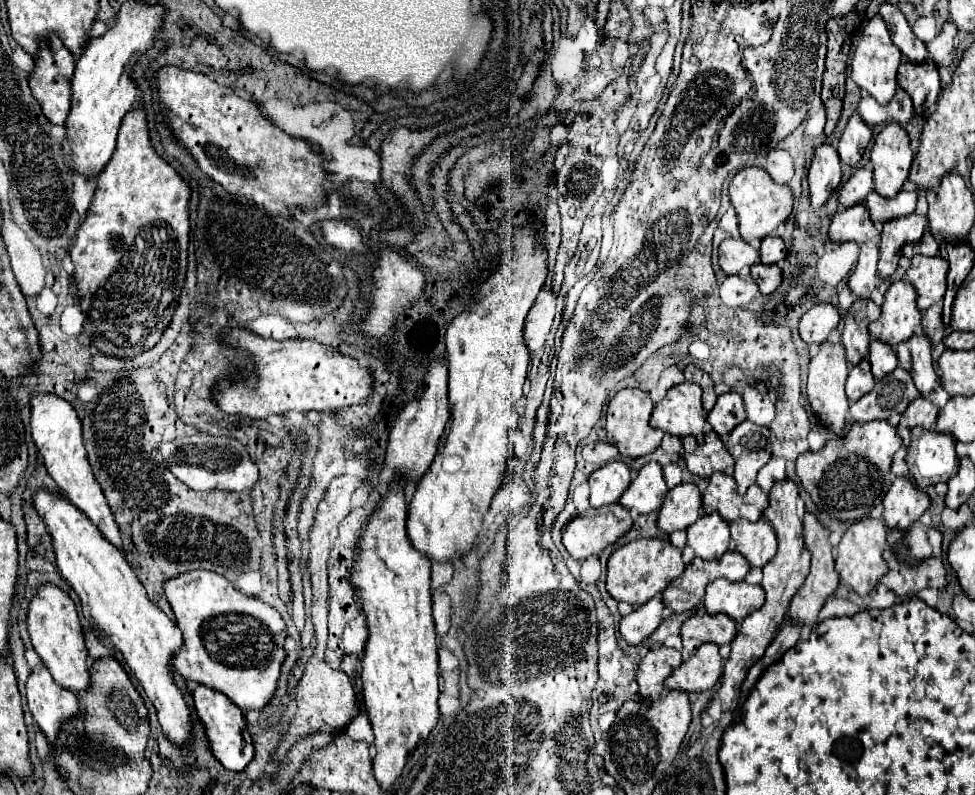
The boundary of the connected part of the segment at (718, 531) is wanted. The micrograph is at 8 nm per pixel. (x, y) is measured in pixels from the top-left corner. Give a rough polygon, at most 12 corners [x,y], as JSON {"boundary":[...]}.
{"boundary":[[717,513],[689,525],[695,557],[719,559],[729,549],[729,523]]}

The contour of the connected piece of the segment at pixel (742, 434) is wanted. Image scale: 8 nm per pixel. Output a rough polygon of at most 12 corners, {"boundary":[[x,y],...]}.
{"boundary":[[743,421],[725,437],[745,495],[771,459],[771,431]]}

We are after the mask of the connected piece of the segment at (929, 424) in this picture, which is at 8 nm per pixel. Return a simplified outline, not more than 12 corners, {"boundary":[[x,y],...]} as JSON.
{"boundary":[[923,397],[911,401],[897,425],[909,447],[913,427],[933,429],[939,409]]}

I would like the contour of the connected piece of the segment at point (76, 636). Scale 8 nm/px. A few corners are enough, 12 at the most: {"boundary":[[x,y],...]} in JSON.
{"boundary":[[41,585],[27,631],[53,681],[89,687],[89,653],[75,603]]}

